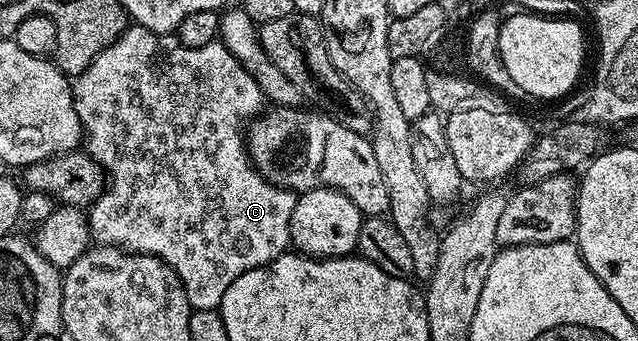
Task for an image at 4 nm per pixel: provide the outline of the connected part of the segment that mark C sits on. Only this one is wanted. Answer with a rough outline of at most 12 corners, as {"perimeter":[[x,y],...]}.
{"perimeter":[[133,24],[72,88],[94,243],[193,310],[290,249],[259,84]]}

